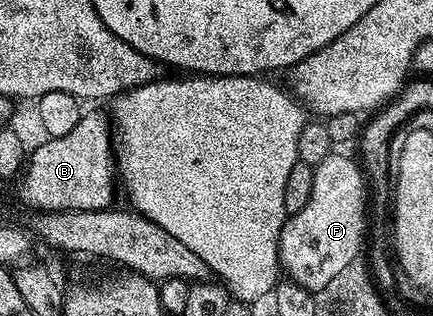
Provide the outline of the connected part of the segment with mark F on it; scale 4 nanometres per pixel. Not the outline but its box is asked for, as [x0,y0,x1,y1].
[278,151,368,291]

